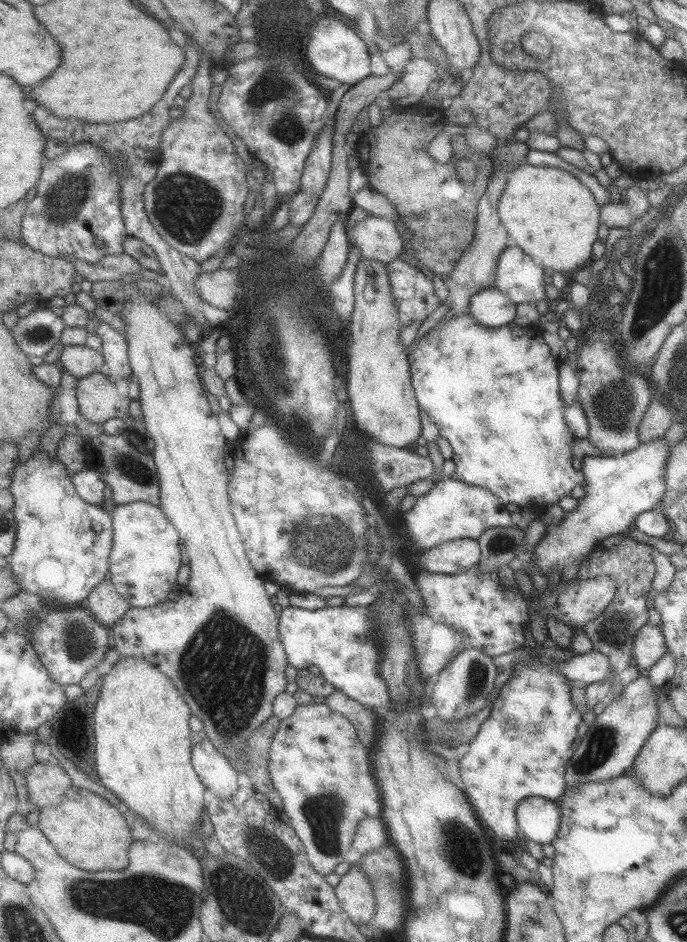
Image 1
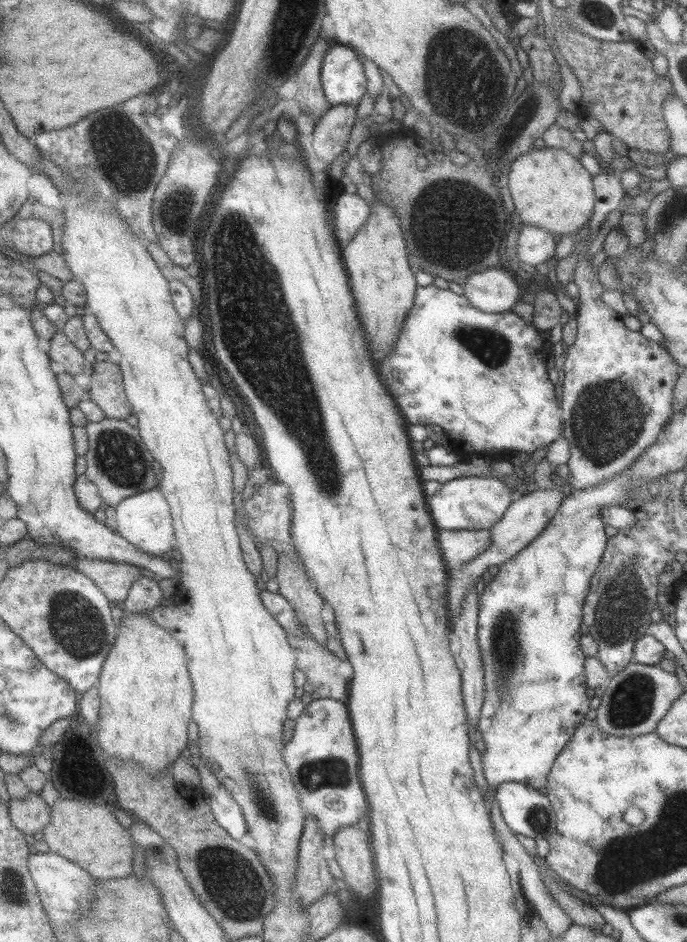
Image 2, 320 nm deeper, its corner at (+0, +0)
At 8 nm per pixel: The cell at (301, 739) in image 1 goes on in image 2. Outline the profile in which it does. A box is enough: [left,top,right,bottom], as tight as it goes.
[282,698,368,838]

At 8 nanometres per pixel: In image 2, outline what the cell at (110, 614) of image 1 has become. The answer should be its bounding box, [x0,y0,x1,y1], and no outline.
[74,556,142,605]

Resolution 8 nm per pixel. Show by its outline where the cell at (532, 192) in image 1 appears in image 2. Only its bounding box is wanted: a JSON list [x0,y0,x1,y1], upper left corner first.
[508,147,595,240]

